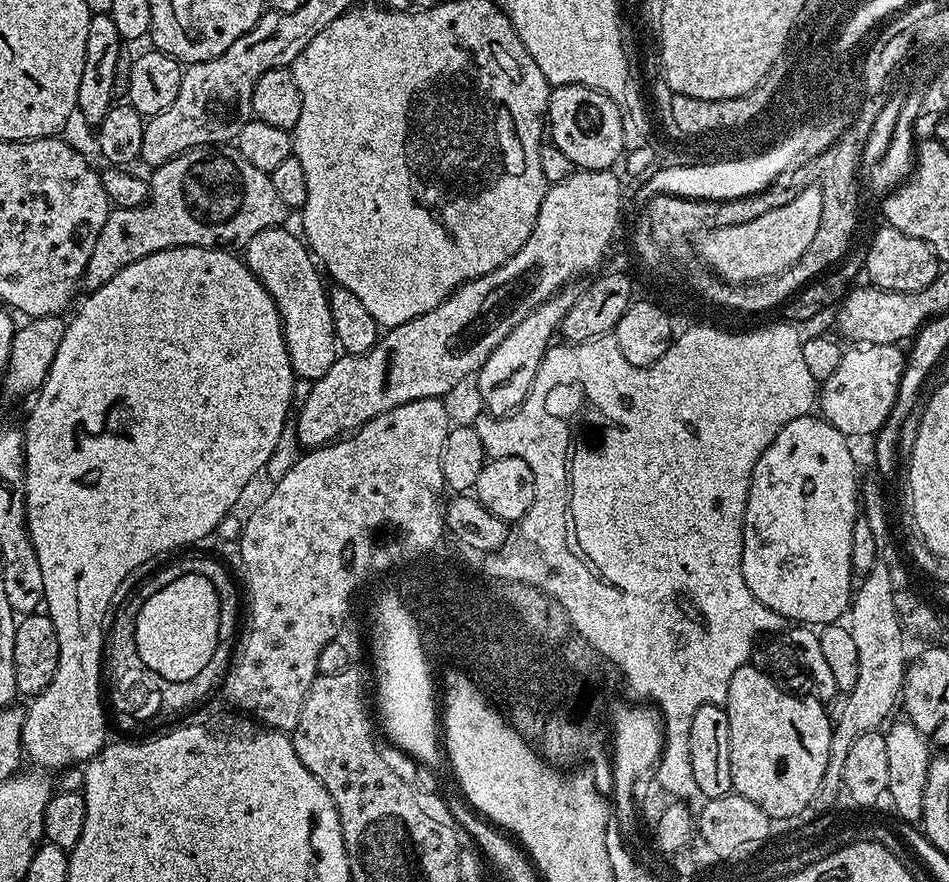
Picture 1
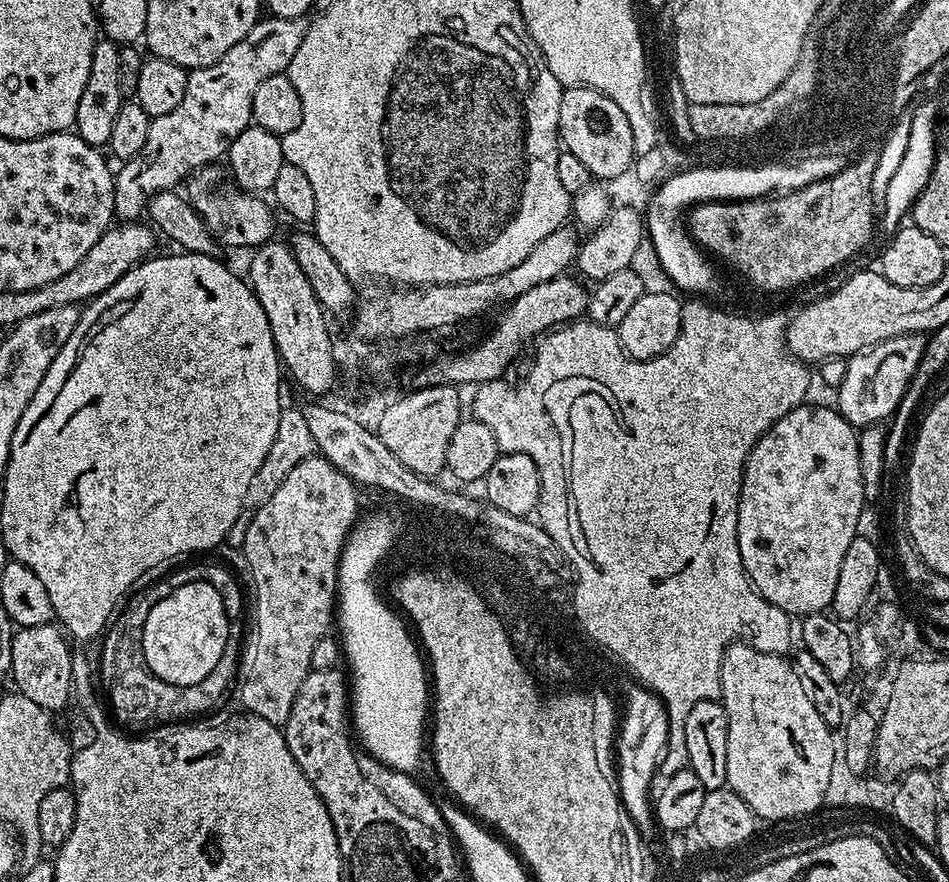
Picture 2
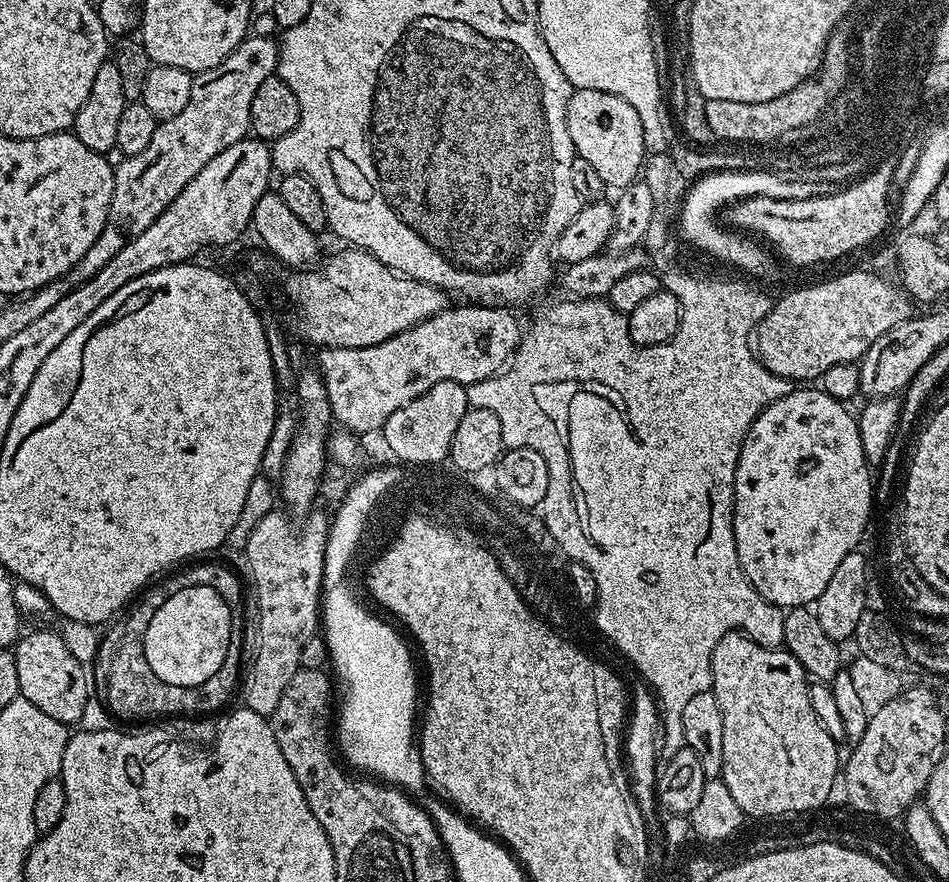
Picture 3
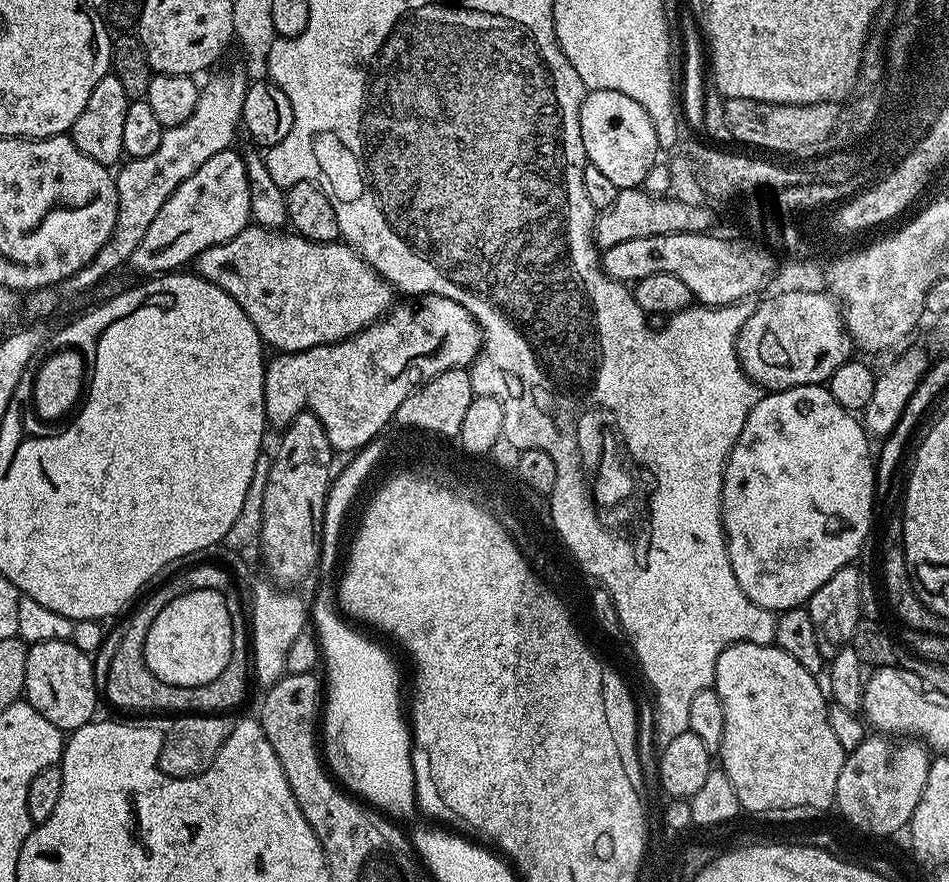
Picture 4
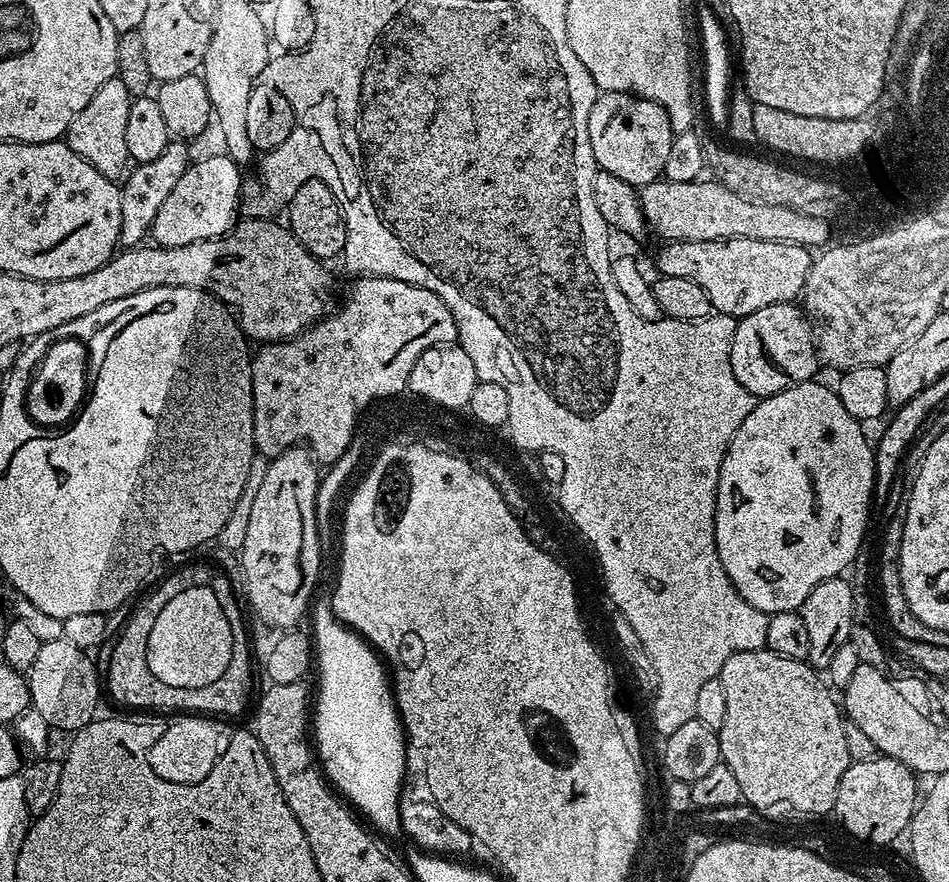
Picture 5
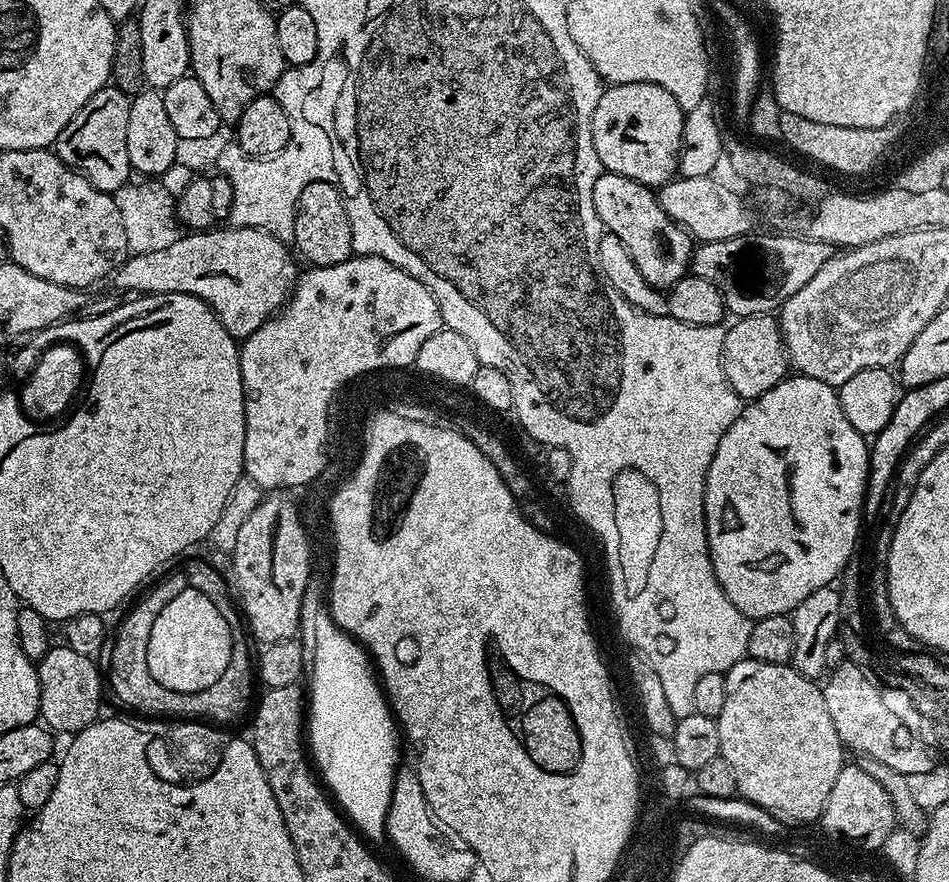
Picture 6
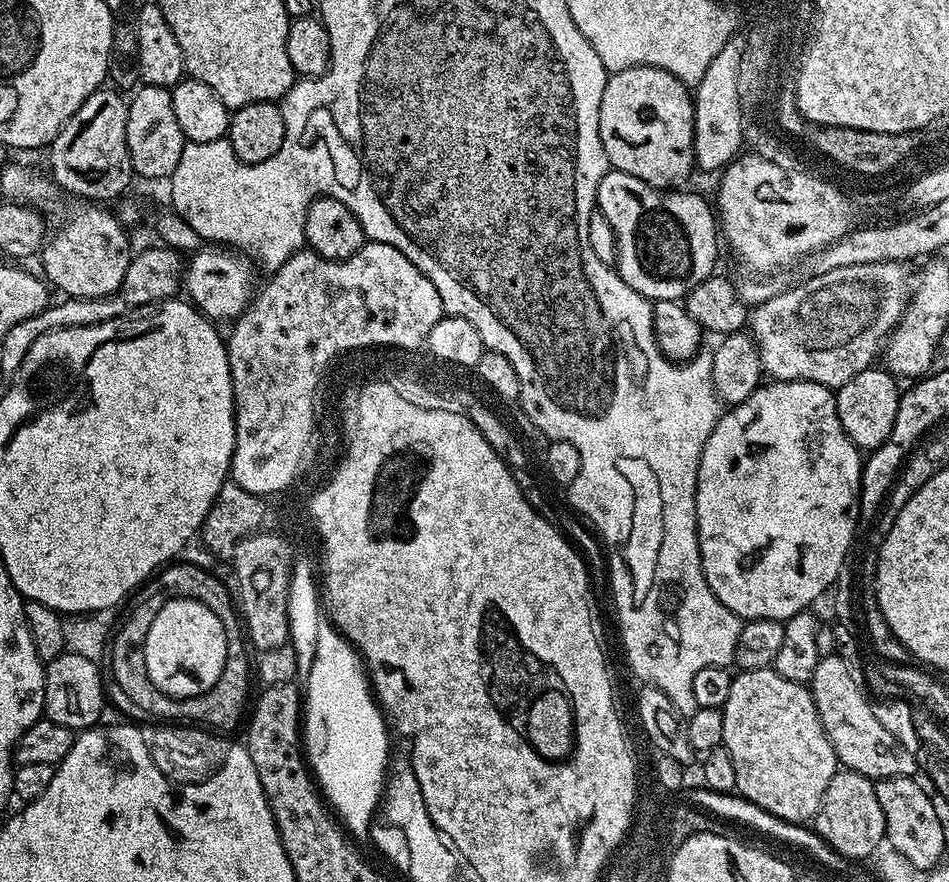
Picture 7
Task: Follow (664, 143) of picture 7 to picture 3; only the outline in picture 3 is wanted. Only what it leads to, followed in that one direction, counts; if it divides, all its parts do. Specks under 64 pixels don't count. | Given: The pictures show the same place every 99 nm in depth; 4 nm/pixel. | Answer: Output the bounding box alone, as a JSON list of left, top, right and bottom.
[566,87,646,190]

